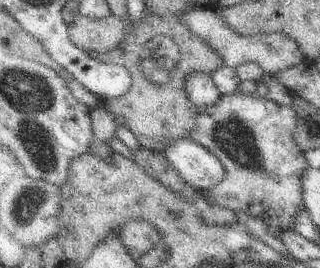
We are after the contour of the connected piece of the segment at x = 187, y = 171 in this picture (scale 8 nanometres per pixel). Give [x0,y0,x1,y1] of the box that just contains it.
[165,137,227,191]

